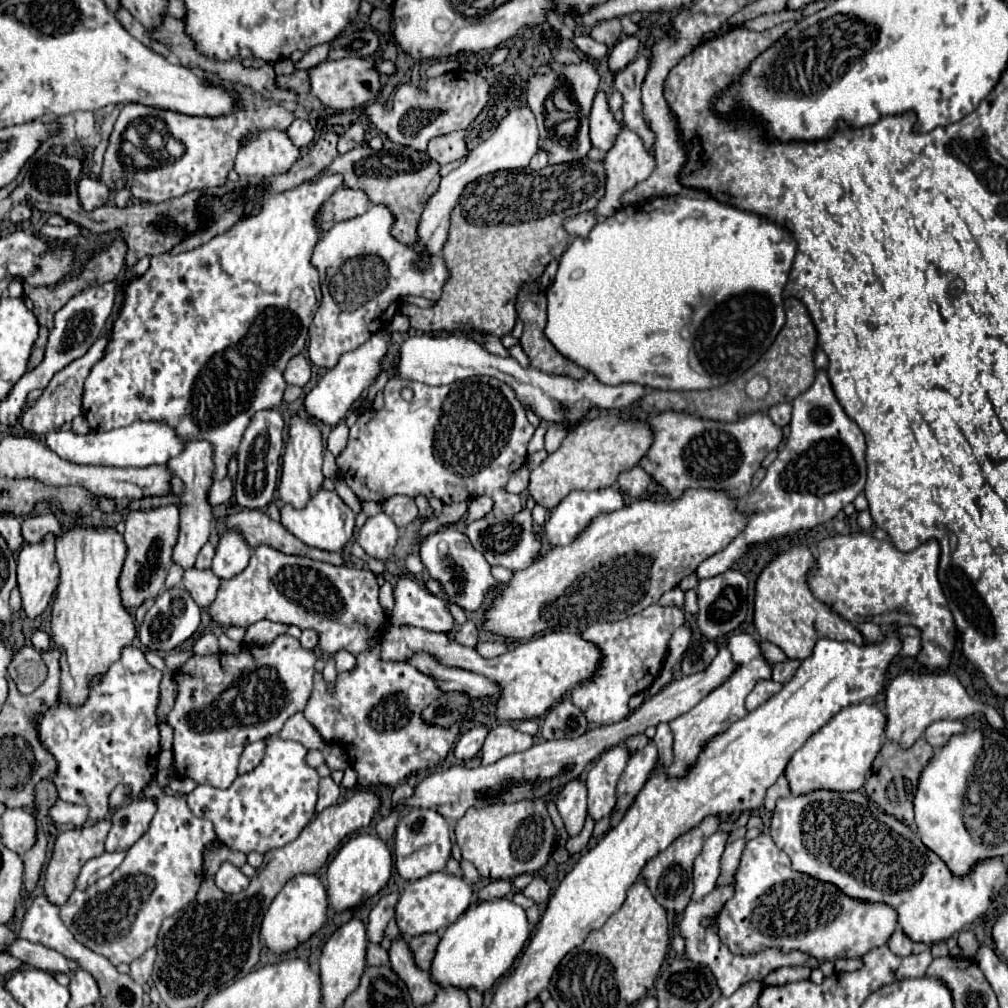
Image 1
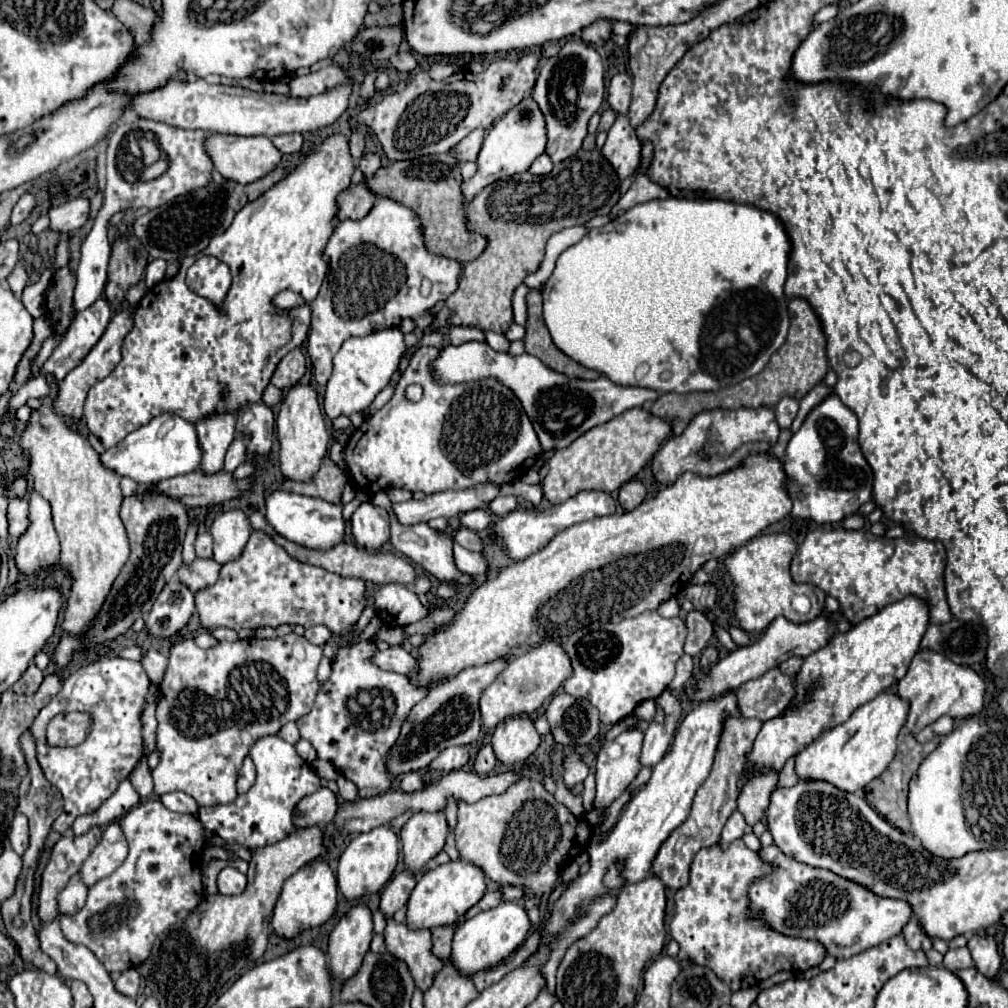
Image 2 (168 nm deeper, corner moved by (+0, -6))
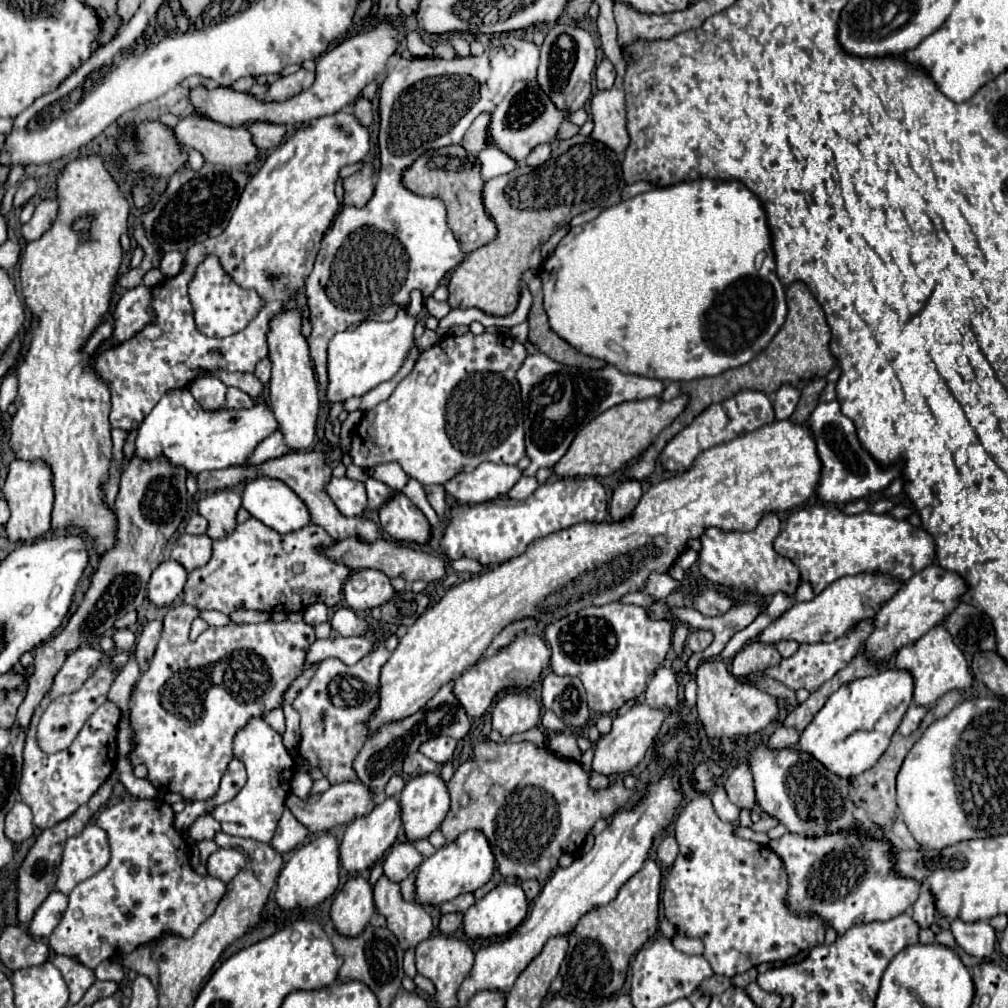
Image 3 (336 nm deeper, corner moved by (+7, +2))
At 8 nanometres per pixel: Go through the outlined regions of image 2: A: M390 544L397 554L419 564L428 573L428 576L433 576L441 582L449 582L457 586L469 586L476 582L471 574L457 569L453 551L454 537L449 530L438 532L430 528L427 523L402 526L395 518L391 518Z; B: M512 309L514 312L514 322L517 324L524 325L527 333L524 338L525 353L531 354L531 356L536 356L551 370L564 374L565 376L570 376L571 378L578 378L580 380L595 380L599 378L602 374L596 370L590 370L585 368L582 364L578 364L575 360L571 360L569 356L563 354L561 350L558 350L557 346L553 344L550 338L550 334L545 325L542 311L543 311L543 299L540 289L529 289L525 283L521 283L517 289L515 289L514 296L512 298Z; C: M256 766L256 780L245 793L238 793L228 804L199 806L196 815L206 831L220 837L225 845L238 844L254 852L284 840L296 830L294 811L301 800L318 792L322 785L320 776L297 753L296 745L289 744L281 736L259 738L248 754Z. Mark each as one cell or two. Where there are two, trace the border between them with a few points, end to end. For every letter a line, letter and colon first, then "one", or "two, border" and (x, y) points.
A: one
B: two, border (530, 289), (525, 297), (526, 319), (524, 325)
C: one

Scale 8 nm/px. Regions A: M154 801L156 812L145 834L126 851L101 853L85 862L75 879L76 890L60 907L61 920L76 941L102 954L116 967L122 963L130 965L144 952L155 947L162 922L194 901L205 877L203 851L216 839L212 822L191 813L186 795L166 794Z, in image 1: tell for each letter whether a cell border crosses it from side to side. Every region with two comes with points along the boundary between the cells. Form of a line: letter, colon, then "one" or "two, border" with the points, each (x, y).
A: two, border (126, 851), (122, 860), (107, 875), (100, 877), (83, 890), (76, 889)

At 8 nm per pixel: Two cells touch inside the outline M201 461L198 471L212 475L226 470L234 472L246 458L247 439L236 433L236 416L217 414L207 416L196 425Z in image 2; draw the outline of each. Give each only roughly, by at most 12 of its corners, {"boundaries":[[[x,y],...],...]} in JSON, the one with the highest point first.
{"boundaries":[[[207,416],[196,425],[198,471],[224,470],[237,437],[236,416]],[[247,439],[231,442],[224,458],[224,470],[232,473],[246,458]]]}

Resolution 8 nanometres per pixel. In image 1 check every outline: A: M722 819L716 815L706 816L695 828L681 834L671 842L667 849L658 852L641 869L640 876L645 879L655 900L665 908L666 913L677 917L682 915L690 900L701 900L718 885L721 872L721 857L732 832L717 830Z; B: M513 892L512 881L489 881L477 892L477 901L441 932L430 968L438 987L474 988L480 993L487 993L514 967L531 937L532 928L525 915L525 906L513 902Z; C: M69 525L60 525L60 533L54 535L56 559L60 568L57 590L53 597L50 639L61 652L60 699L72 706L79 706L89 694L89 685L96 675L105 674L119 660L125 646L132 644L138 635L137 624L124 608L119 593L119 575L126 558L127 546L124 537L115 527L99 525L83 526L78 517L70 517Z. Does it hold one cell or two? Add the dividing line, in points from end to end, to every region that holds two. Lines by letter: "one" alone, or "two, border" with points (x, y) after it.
A: two, border (717, 831), (703, 843), (700, 852), (694, 859), (692, 867), (692, 899)
B: two, border (510, 896), (493, 899), (477, 901)
C: one

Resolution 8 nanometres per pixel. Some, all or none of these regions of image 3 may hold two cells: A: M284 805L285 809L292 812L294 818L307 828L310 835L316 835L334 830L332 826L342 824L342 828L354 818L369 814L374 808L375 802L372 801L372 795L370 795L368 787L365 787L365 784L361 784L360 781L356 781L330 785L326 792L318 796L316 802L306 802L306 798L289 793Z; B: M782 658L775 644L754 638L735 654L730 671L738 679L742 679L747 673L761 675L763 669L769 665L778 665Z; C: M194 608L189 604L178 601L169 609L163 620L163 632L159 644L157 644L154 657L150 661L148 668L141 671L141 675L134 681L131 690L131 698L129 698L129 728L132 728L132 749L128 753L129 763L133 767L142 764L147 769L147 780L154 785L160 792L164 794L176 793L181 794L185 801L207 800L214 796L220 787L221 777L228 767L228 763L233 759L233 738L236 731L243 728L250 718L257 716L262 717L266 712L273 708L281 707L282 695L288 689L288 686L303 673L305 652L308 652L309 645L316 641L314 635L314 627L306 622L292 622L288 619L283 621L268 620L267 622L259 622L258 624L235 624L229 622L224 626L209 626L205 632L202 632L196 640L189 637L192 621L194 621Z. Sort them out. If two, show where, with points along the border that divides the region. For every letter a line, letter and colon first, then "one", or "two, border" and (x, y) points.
A: one
B: one
C: one

